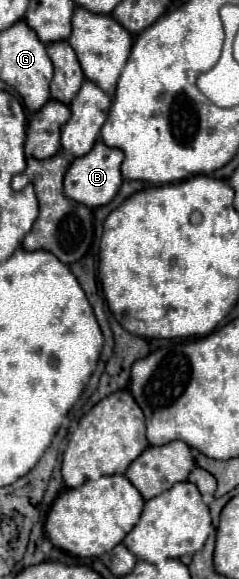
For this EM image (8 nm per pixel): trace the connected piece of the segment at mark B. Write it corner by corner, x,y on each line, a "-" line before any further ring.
98,139
90,153
86,153
78,159
72,159
72,163
66,171
66,177
64,177
64,195
68,199
74,199
88,207
106,205
118,193
120,183
122,183
120,163
122,163
122,151
114,151
114,147
106,147
102,143
102,139

